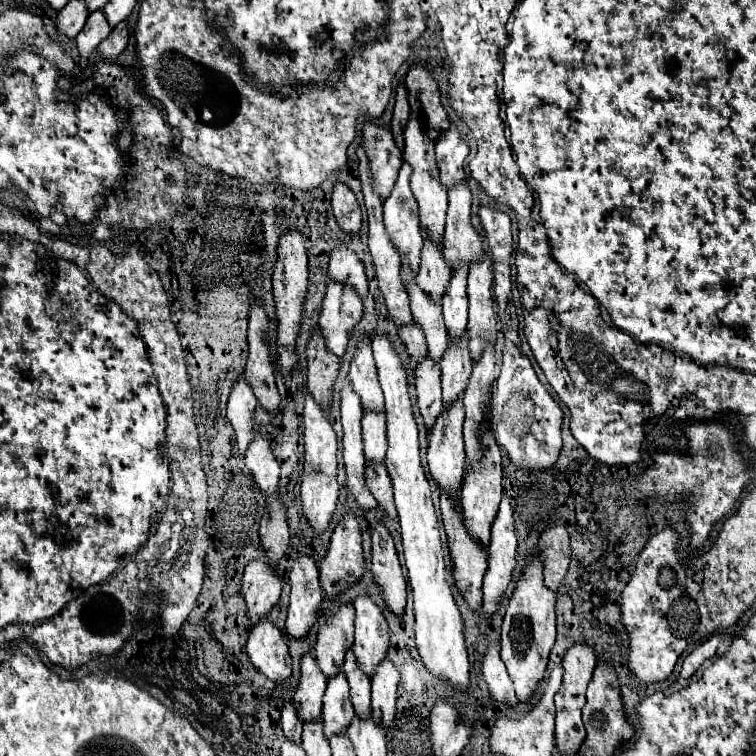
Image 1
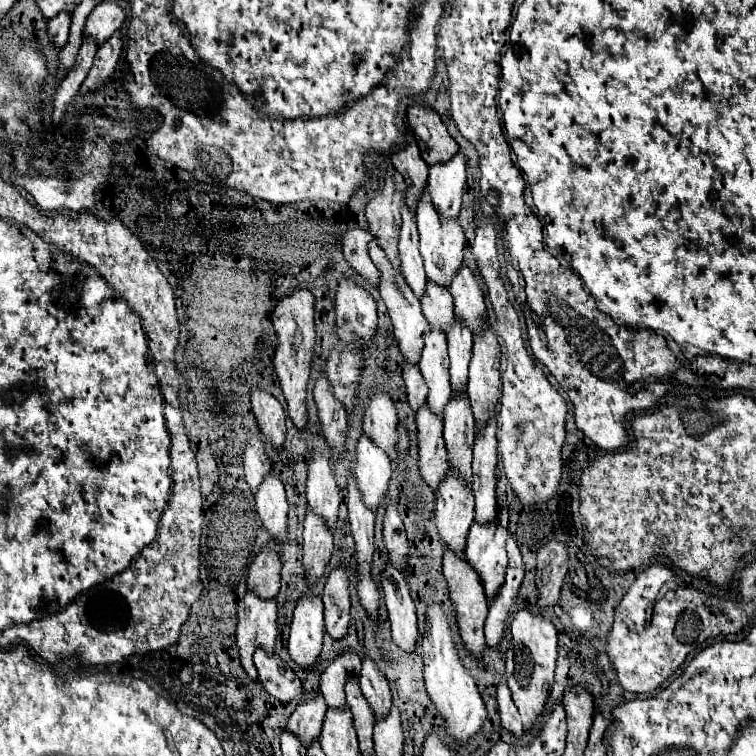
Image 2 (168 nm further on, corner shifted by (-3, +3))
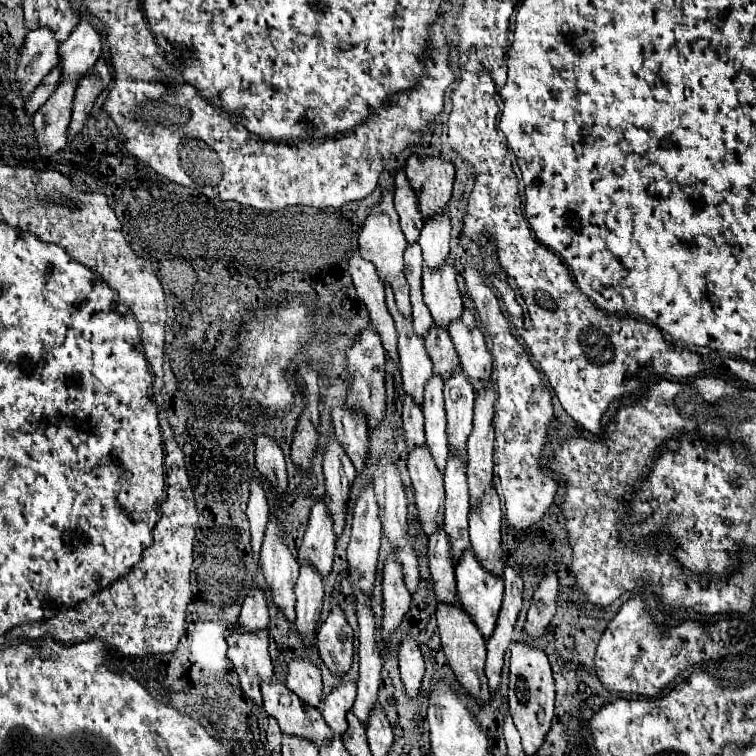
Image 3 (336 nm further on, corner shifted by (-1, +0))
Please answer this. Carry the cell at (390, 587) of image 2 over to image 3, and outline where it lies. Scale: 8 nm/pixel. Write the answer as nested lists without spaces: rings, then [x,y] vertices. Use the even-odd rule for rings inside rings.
[[[406,636],[400,642],[398,660],[400,660],[400,674],[402,674],[404,688],[410,696],[416,696],[420,682],[422,682],[422,676],[424,676],[424,658],[422,658],[420,646],[414,638]]]

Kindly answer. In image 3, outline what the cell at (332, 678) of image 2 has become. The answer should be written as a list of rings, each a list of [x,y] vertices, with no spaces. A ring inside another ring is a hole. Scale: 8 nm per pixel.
[[[340,682],[332,688],[332,692],[324,698],[324,706],[322,706],[322,716],[326,720],[326,724],[338,732],[344,734],[348,724],[346,724],[346,712],[352,708],[356,698],[356,682]]]

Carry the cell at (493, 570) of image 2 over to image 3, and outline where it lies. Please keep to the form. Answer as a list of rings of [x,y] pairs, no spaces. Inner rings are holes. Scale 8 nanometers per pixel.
[[[468,548],[458,564],[456,564],[456,586],[458,586],[458,600],[460,604],[466,608],[466,612],[472,616],[472,620],[476,622],[476,626],[482,630],[484,638],[492,636],[498,612],[500,612],[500,604],[502,604],[502,592],[504,592],[504,578],[498,574],[488,572],[482,562],[476,558],[476,554]]]

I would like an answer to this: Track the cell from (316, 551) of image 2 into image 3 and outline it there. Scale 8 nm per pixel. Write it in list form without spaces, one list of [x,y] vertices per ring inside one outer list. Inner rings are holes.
[[[302,562],[300,576],[296,582],[296,628],[300,634],[304,634],[306,646],[312,644],[314,632],[318,630],[322,596],[324,596],[322,574],[308,562]]]

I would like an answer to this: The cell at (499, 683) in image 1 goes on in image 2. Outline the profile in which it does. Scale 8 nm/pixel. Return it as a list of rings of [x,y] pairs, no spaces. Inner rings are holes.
[[[500,683],[498,685],[498,711],[500,711],[500,717],[502,717],[502,727],[506,731],[510,731],[512,735],[516,737],[522,737],[524,729],[522,729],[522,721],[520,721],[520,715],[518,715],[518,709],[512,701],[512,693],[508,689],[506,683]]]

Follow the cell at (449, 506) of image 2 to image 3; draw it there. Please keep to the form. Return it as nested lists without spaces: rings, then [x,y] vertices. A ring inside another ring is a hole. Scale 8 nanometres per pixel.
[[[438,526],[438,532],[430,536],[428,562],[430,562],[430,572],[432,572],[438,602],[456,602],[454,558],[452,558],[450,536],[444,532],[444,526]]]

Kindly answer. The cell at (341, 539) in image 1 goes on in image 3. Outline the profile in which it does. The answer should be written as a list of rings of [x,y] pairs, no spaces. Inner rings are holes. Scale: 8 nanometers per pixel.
[[[334,606],[328,614],[328,618],[322,622],[318,636],[316,636],[316,646],[320,650],[322,660],[334,674],[344,674],[350,670],[352,664],[352,642],[354,634],[352,628],[342,612],[340,606]]]

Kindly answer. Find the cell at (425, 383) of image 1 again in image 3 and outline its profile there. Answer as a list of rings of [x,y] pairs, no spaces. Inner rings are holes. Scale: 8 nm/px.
[[[426,444],[410,450],[408,472],[416,494],[418,518],[424,532],[430,536],[444,520],[444,480]]]

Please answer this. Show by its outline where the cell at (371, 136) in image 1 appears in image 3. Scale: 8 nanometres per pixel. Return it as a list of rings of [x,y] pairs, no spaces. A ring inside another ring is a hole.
[[[384,192],[382,198],[380,198],[380,204],[374,206],[374,210],[366,216],[362,230],[360,230],[358,244],[360,244],[360,254],[378,268],[378,274],[384,280],[384,284],[392,286],[398,310],[402,314],[412,314],[410,312],[410,298],[408,298],[408,282],[404,278],[404,260],[402,260],[404,248],[406,248],[408,242],[406,242],[406,238],[400,230],[398,212],[394,208],[394,194],[392,192]]]

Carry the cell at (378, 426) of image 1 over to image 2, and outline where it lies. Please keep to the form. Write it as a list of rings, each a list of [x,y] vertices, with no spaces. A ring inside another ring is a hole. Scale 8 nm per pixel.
[[[366,435],[360,437],[356,455],[358,455],[356,467],[354,467],[356,485],[360,489],[364,505],[376,511],[388,489],[388,481],[392,475],[392,463],[388,455],[376,443],[372,443]]]

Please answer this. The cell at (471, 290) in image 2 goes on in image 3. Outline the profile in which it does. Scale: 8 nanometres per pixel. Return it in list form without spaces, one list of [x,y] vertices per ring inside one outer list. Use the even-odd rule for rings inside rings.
[[[464,308],[462,316],[450,322],[448,332],[454,340],[454,348],[460,356],[462,368],[466,368],[472,388],[478,390],[478,384],[486,380],[486,376],[490,376],[492,372],[492,354],[486,346],[482,330],[474,320],[474,314],[468,308]]]

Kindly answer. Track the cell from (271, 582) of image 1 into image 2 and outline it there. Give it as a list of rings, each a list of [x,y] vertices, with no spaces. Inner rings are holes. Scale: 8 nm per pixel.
[[[246,593],[246,597],[238,603],[238,627],[236,627],[236,645],[240,651],[240,663],[248,677],[258,681],[258,673],[252,661],[256,649],[264,649],[266,653],[274,653],[274,639],[276,639],[276,601],[258,599],[254,593]]]

